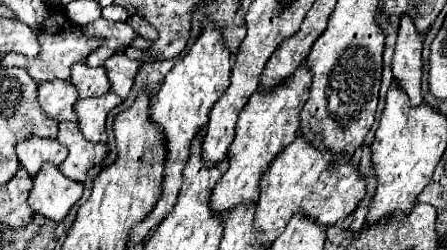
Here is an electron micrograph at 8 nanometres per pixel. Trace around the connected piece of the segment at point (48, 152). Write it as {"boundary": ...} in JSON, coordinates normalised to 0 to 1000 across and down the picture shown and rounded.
{"boundary":[[[67,552],[36,584],[36,616],[40,616],[49,672],[58,672],[67,712],[76,712],[85,696],[85,672],[94,672],[94,656],[103,648],[134,664],[139,640],[152,624],[152,600],[148,584],[130,576],[130,560]]]}

